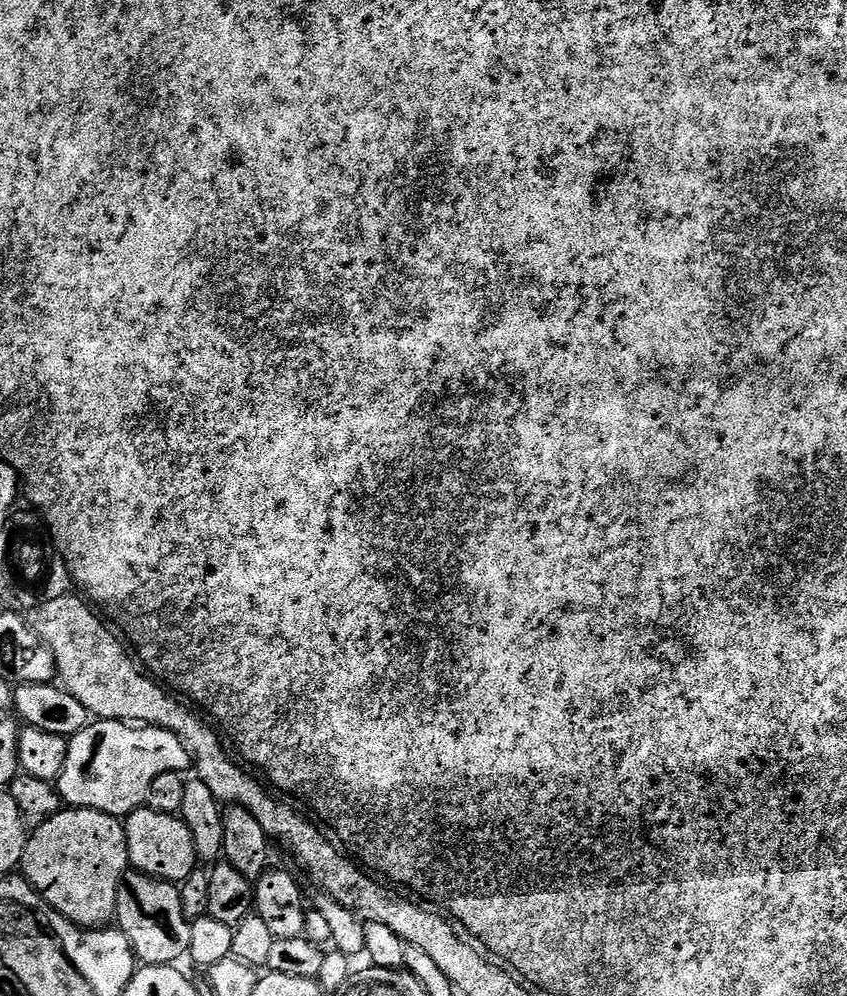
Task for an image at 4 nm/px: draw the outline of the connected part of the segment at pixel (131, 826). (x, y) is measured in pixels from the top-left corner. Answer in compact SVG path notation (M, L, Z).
M147 806L137 808L129 814L124 824L128 839L128 858L131 867L158 880L182 882L198 867L198 857L194 850L194 838L179 815L159 812Z

